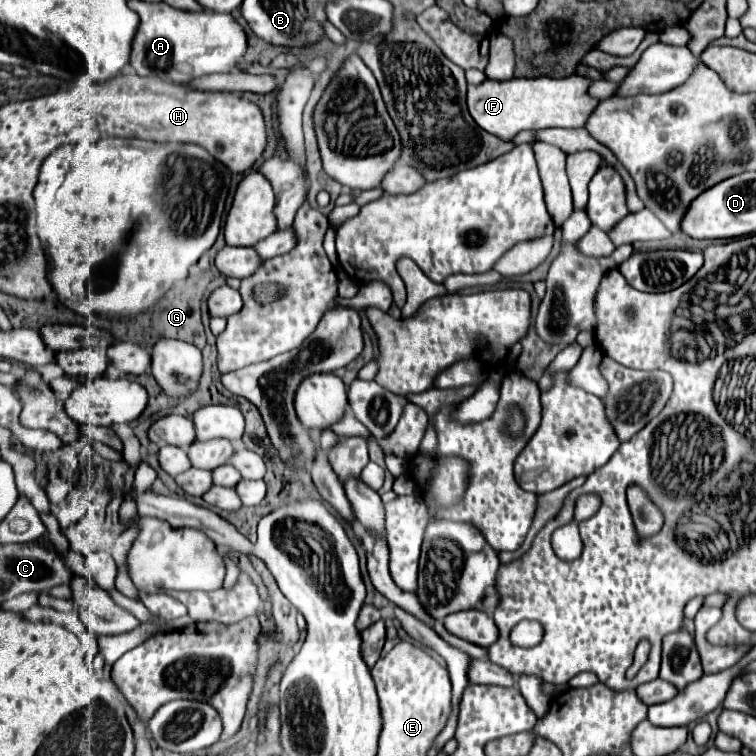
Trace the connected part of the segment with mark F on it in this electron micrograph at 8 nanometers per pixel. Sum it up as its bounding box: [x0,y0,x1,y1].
[468,74,598,140]

